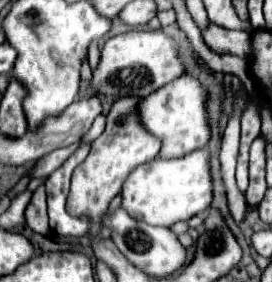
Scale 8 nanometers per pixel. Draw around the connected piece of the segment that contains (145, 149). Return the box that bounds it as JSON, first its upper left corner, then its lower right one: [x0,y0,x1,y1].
[66,96,162,234]

